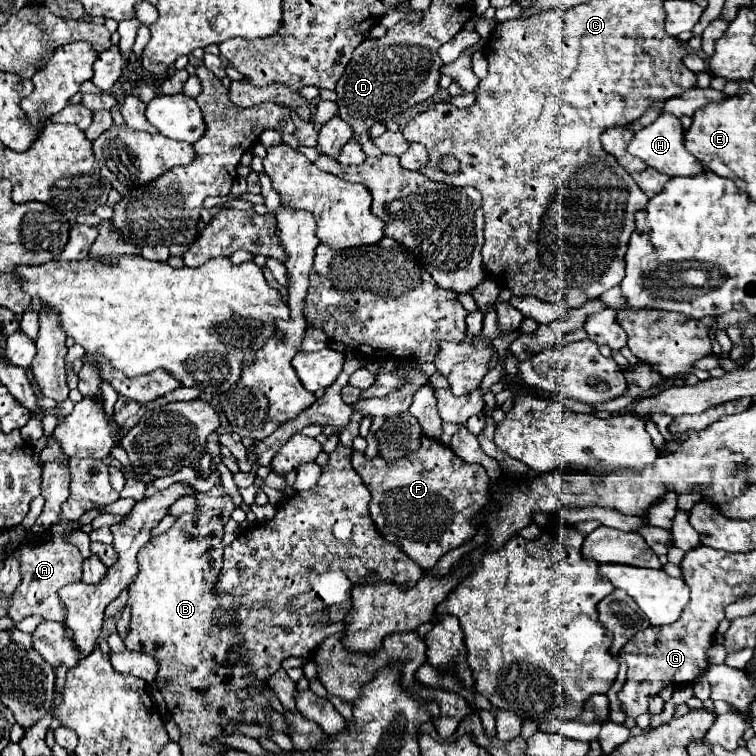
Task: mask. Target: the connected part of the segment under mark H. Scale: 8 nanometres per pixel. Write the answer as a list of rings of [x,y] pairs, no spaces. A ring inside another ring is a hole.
[[[661,113],[651,125],[637,131],[629,143],[629,153],[637,155],[649,167],[653,167],[669,177],[691,177],[691,175],[703,173],[703,165],[683,145],[683,127],[681,127],[679,117],[669,115],[669,113]]]

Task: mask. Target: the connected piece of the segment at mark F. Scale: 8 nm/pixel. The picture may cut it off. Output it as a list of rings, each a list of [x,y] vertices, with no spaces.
[[[431,437],[421,439],[417,451],[407,451],[395,461],[385,461],[381,455],[367,459],[365,453],[353,451],[353,469],[371,493],[369,515],[377,531],[401,547],[423,571],[433,569],[447,551],[469,543],[477,533],[479,515],[489,505],[491,479],[485,469],[465,463]]]

